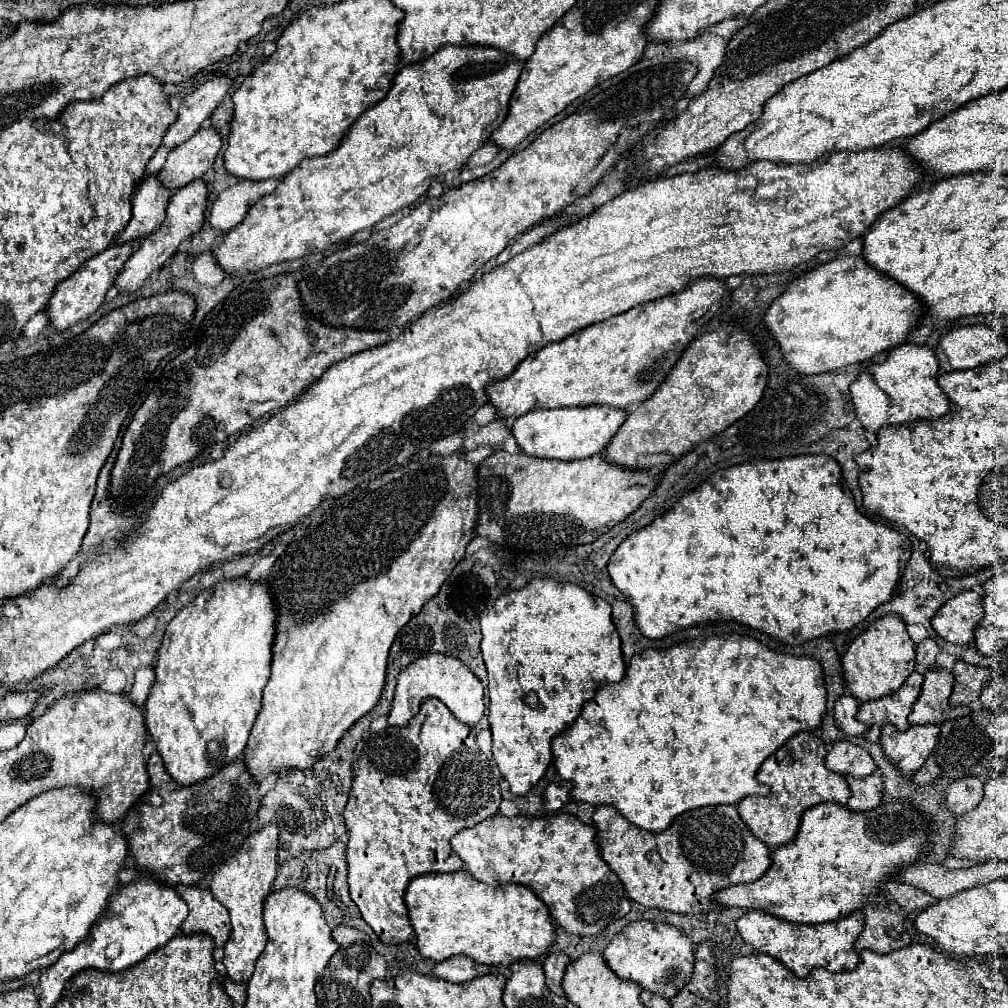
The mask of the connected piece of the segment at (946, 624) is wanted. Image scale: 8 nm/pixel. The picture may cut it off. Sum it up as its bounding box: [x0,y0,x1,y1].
[931,590,981,644]

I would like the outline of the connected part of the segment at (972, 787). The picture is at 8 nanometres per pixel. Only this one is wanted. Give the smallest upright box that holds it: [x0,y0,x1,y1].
[943,776,983,816]

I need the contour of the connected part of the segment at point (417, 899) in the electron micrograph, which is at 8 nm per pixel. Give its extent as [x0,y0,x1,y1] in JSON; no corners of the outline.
[405,870,555,966]

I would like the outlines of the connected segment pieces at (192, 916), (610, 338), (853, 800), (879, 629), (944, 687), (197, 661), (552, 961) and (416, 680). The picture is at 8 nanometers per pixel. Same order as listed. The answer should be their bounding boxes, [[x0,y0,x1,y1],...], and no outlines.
[[177,884,231,948],[487,278,729,418],[845,772,883,812],[841,614,915,702],[909,668,971,724],[145,576,275,786],[543,952,569,996],[389,654,485,726]]

